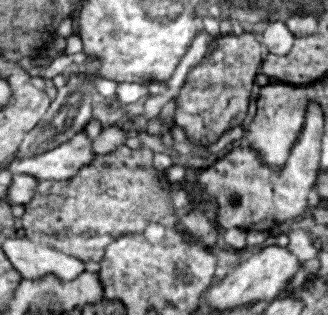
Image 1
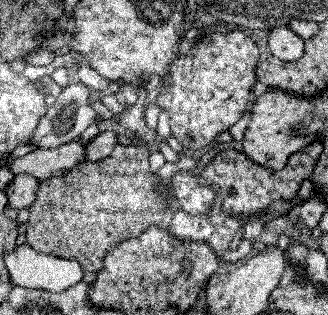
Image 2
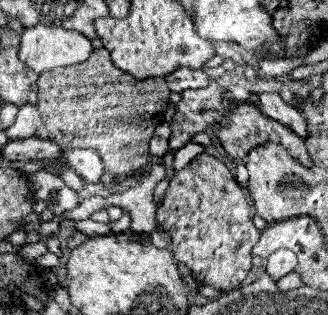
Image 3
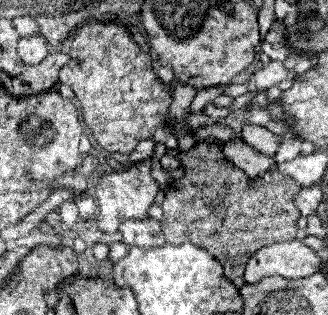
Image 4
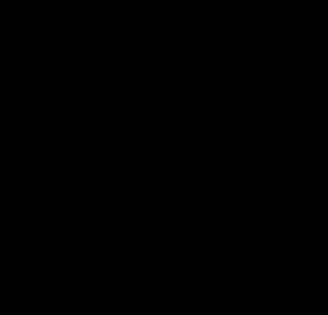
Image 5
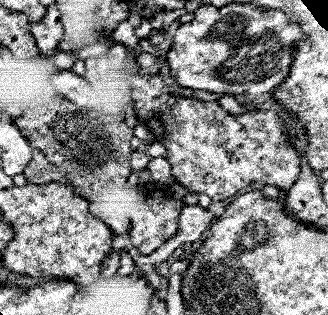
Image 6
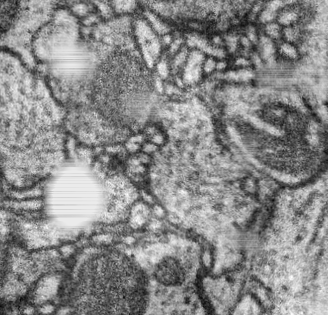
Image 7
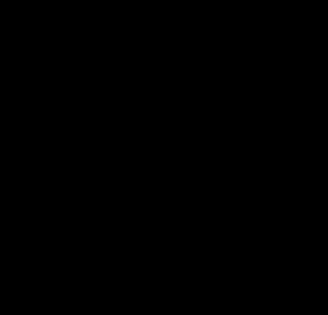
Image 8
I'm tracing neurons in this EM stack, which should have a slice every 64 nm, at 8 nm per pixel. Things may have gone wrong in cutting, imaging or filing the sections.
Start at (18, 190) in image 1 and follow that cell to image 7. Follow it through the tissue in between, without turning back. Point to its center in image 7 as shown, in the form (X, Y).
(123, 0)

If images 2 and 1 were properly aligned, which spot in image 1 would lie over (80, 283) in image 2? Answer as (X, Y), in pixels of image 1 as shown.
(84, 274)

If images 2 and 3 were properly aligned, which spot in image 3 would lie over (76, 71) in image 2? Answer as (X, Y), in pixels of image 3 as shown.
(67, 242)

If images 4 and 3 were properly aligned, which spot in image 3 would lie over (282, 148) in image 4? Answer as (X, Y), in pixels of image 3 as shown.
(39, 162)

